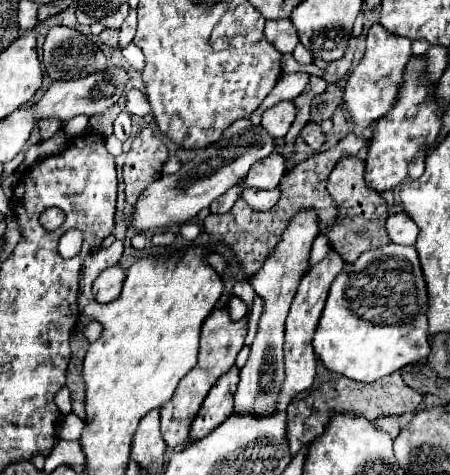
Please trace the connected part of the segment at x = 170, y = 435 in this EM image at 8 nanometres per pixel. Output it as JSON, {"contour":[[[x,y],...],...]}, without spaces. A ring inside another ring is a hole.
{"contour":[[[213,310],[205,318],[205,322],[201,326],[201,346],[199,346],[197,366],[179,382],[171,402],[167,402],[161,408],[161,434],[163,434],[163,440],[167,446],[175,448],[175,446],[187,446],[191,442],[191,438],[189,438],[191,422],[195,420],[195,414],[199,412],[207,392],[217,382],[217,378],[235,364],[235,358],[237,358],[239,350],[243,348],[245,334],[247,334],[247,318],[233,322],[229,318],[227,310]]]}

